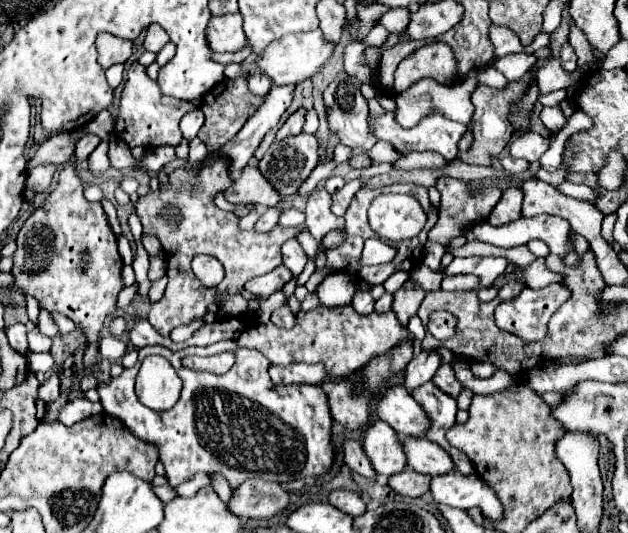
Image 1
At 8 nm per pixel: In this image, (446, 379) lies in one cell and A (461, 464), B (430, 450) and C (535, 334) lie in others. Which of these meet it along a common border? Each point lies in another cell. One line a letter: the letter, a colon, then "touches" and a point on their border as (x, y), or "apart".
A: touches (442, 390)
B: apart
C: apart

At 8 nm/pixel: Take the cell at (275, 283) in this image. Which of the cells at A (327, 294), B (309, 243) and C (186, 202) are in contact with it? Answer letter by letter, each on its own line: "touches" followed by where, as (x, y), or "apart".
A: apart
B: apart
C: touches (260, 275)

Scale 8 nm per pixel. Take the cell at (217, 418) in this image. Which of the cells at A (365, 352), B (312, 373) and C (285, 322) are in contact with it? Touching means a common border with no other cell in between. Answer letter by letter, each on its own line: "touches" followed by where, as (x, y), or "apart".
A: touches (256, 349)
B: touches (288, 384)
C: apart

